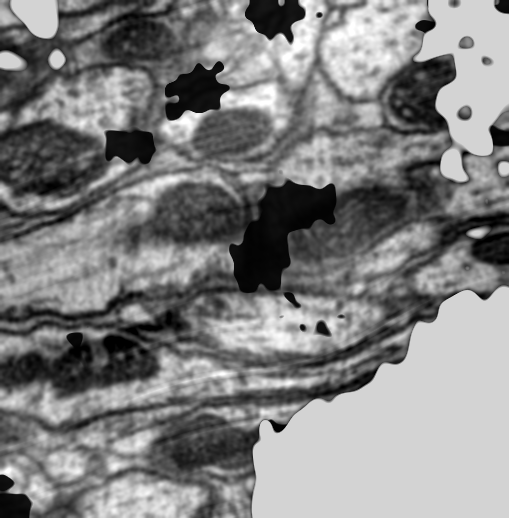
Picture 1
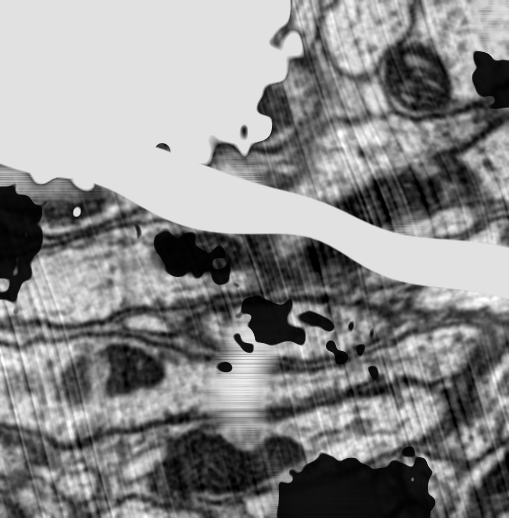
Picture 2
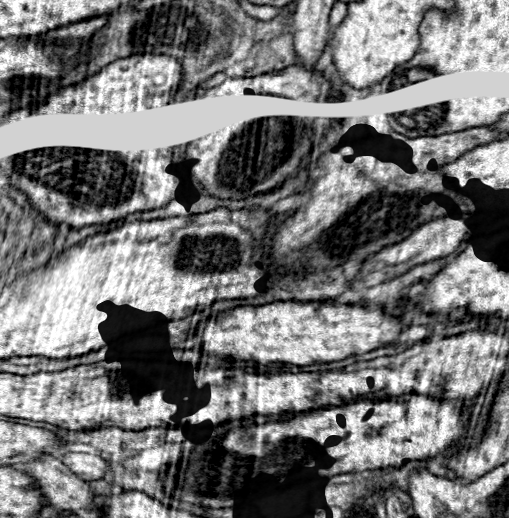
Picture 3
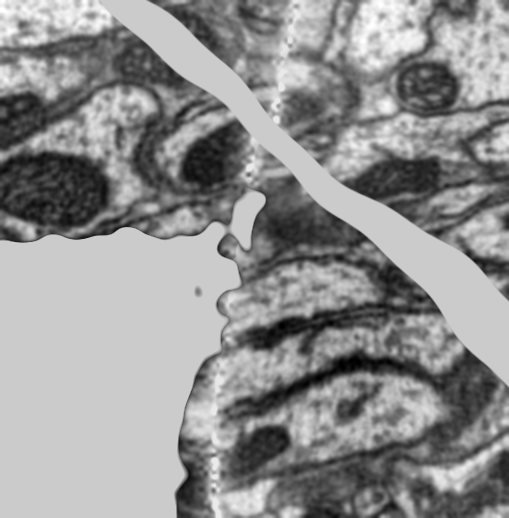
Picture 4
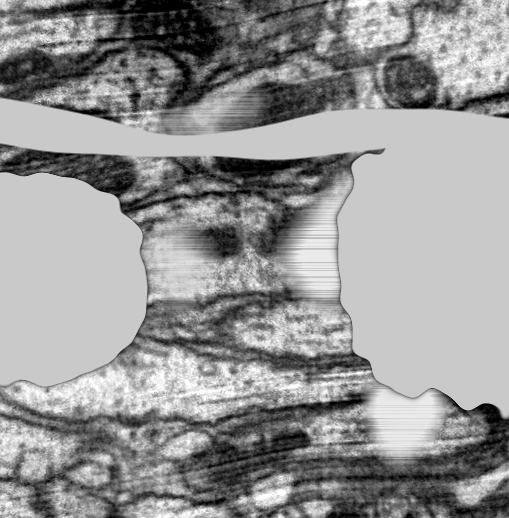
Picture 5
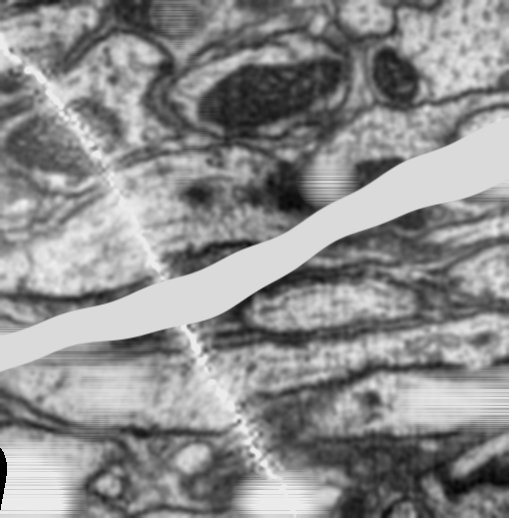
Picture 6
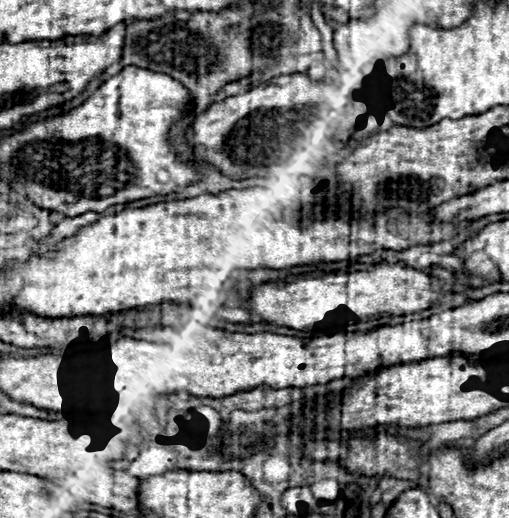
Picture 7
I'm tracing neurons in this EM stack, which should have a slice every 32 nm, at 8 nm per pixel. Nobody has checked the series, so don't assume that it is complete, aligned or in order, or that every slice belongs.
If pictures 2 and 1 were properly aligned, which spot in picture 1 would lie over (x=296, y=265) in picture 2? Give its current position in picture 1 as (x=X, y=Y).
(x=294, y=247)

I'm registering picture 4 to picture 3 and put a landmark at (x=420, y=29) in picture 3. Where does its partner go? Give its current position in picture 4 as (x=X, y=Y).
(x=431, y=21)

